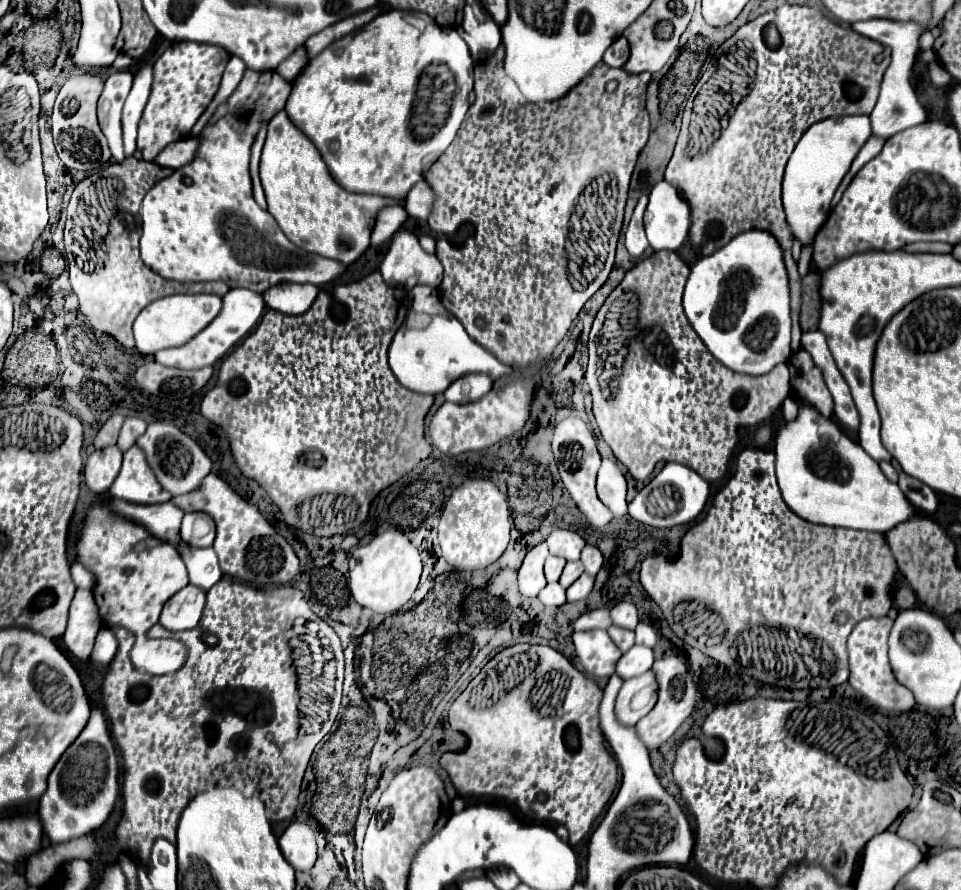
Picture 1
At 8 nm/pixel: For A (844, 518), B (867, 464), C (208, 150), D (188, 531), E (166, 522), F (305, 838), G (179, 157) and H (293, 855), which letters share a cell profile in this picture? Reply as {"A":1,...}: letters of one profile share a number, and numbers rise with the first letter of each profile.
{"A":1,"B":1,"C":2,"D":3,"E":4,"F":5,"G":6,"H":5}

